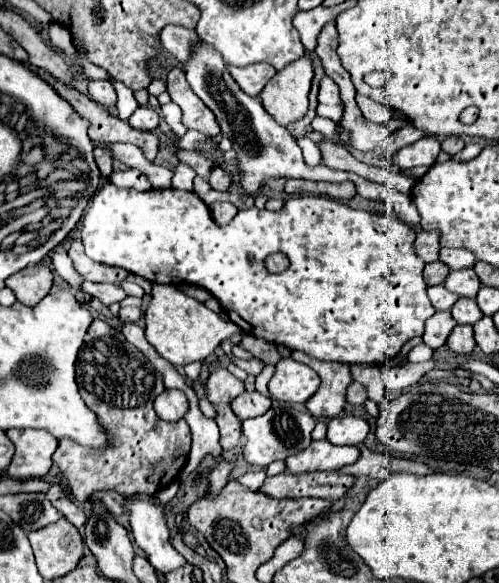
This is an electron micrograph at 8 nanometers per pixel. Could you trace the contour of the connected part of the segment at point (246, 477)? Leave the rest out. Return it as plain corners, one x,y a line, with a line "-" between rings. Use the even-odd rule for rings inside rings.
257,470
257,472
247,472
243,476
237,478
237,482
241,482
245,488
257,492
261,486
263,486
263,480
265,480
265,470

